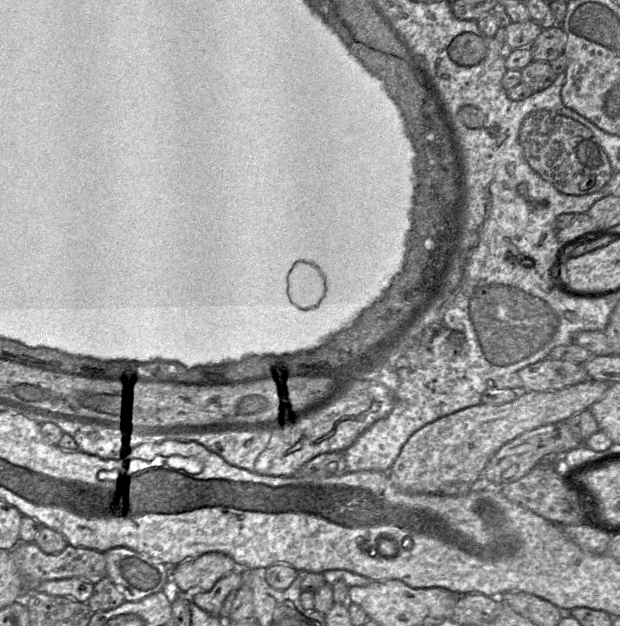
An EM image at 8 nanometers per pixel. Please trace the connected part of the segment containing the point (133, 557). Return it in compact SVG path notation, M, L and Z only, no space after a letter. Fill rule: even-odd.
M113 547L103 553L106 572L126 601L139 601L151 594L162 591L170 579L170 568L145 553L136 552L128 547Z

